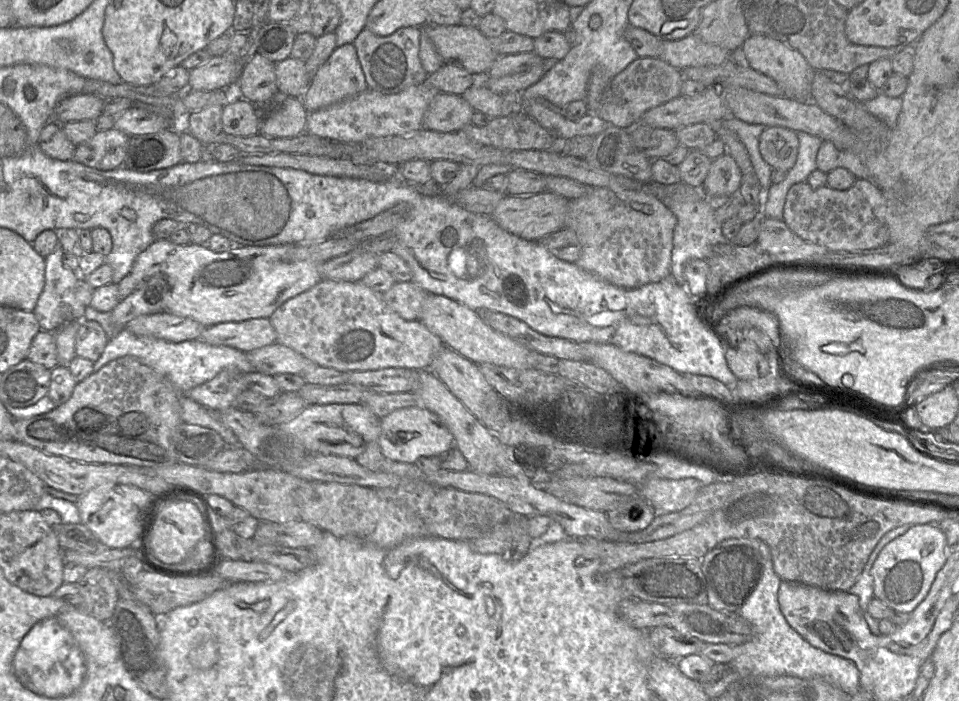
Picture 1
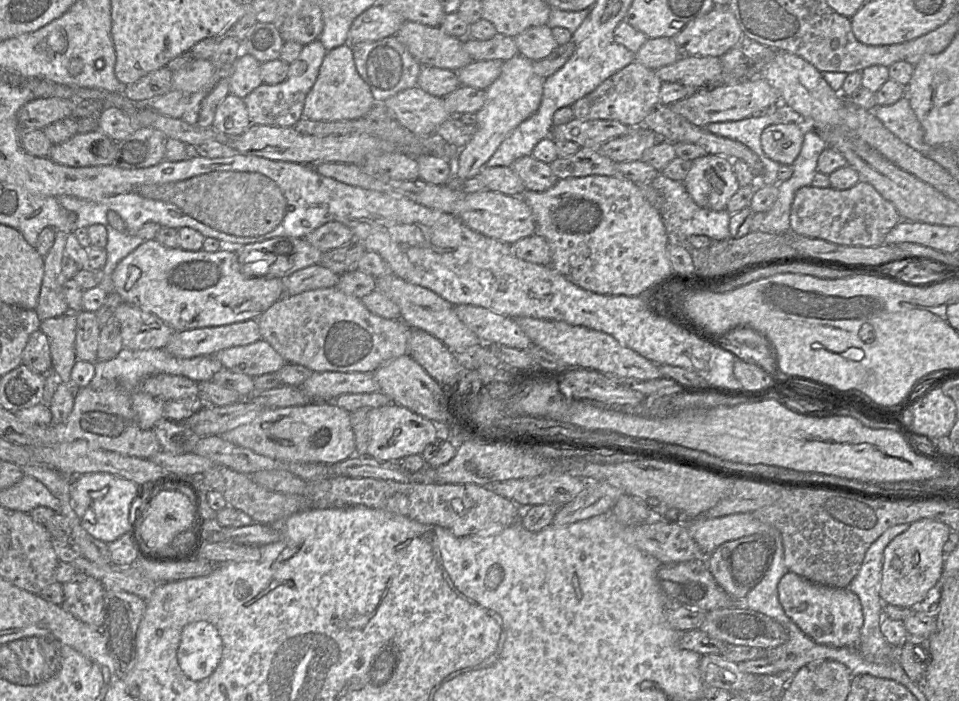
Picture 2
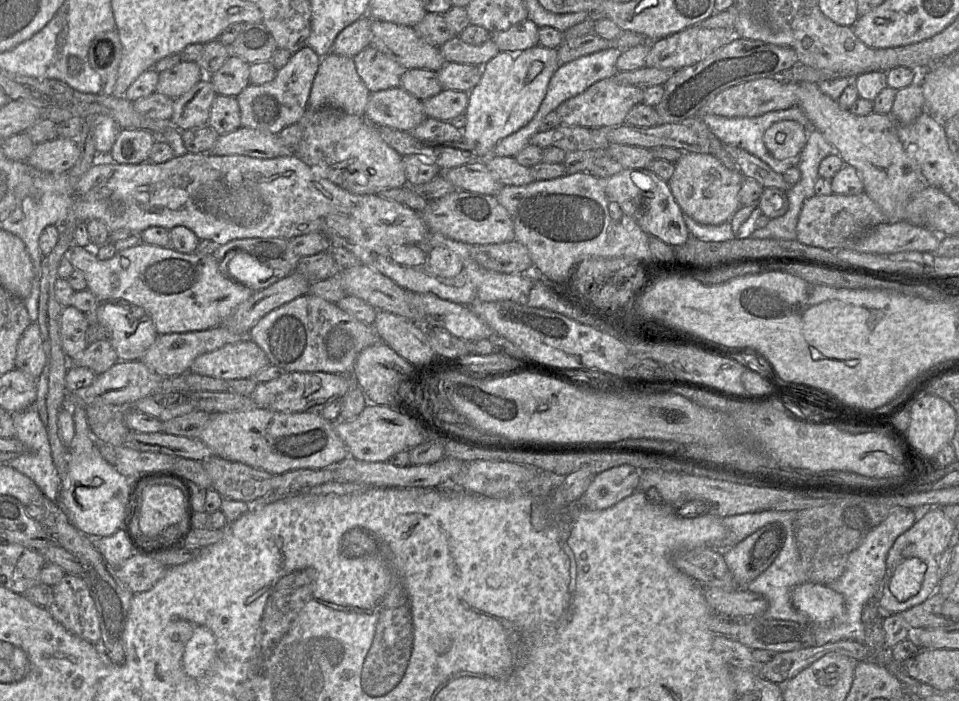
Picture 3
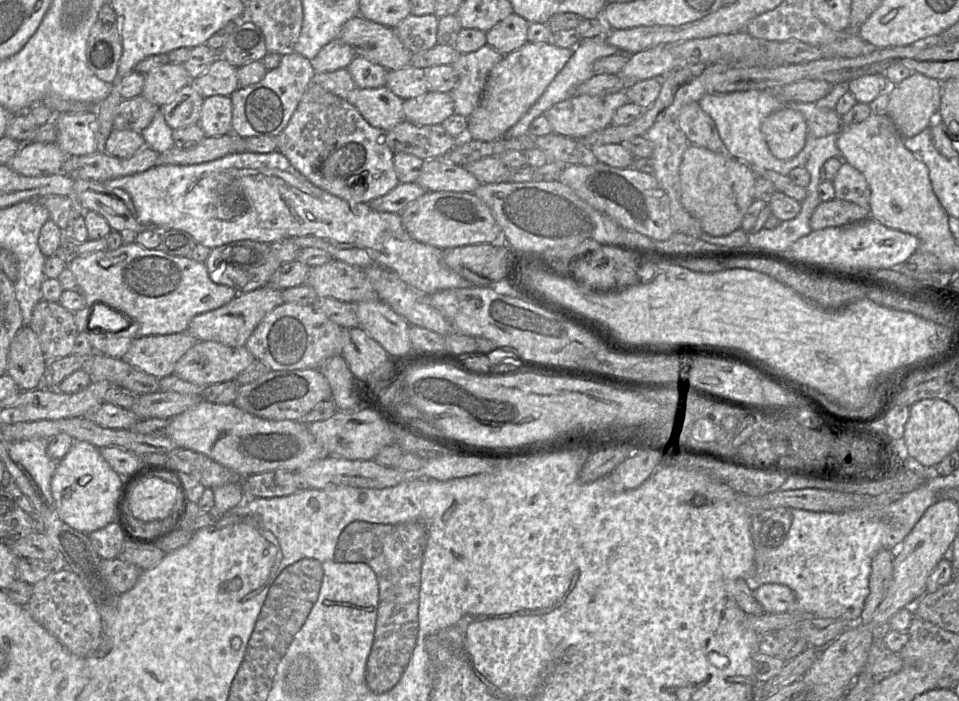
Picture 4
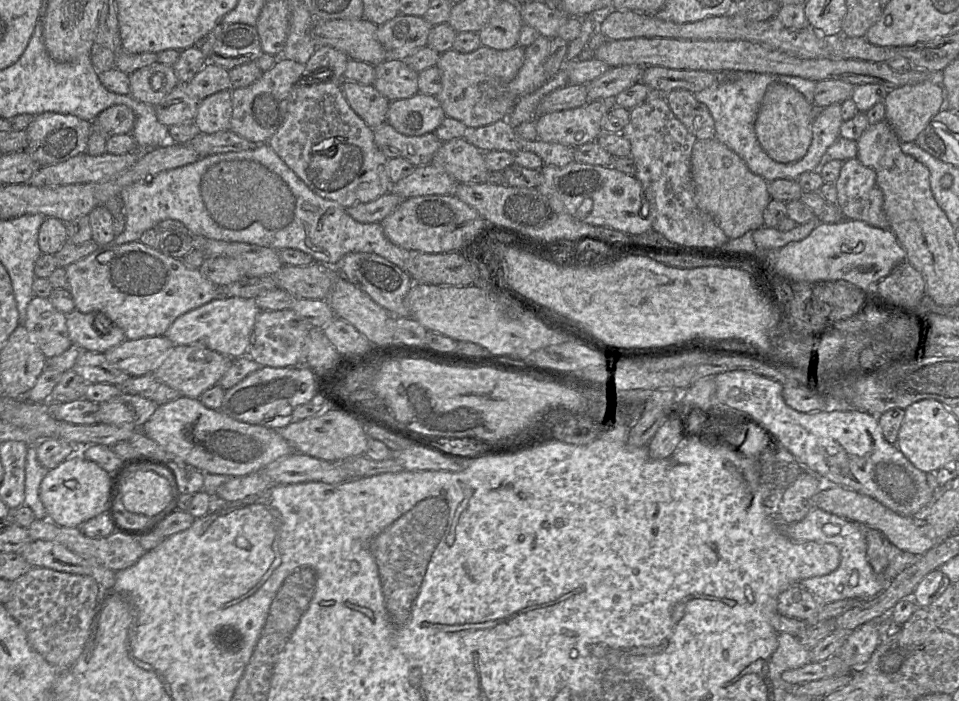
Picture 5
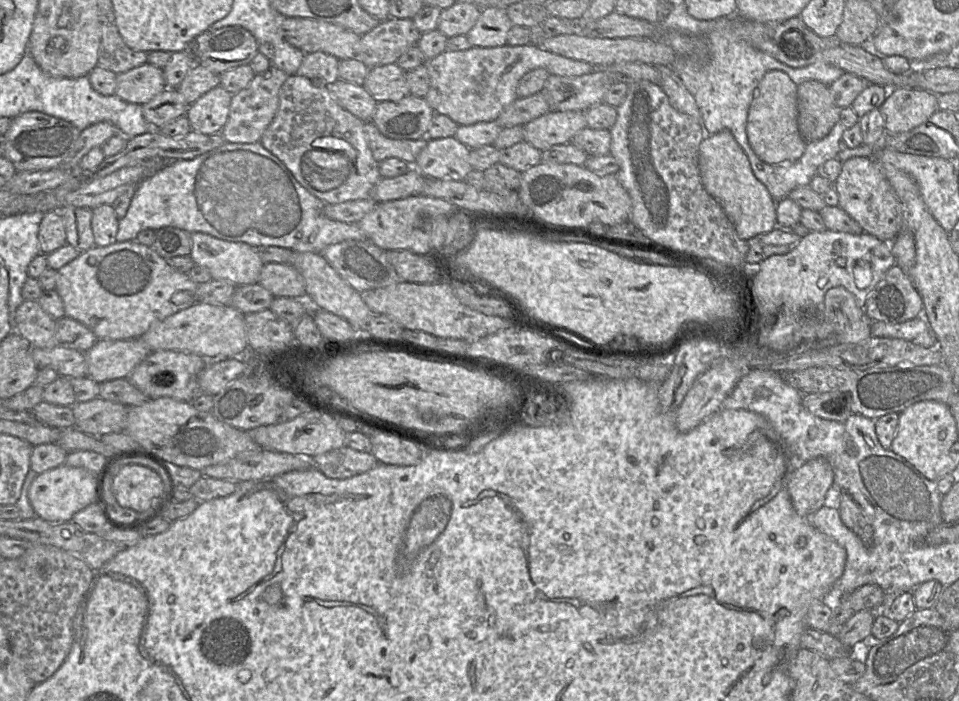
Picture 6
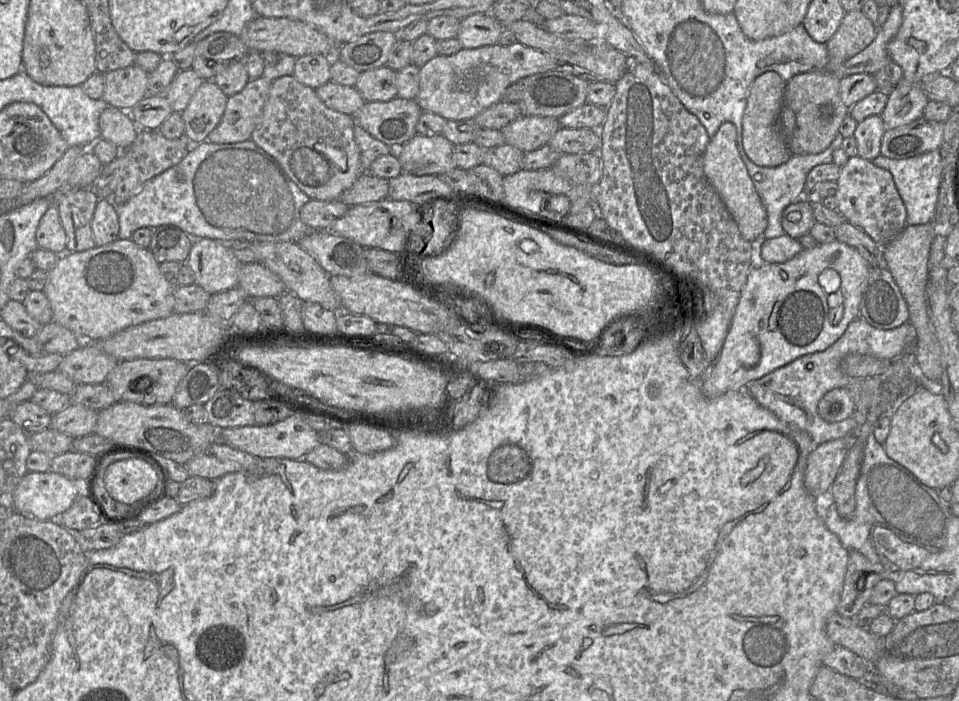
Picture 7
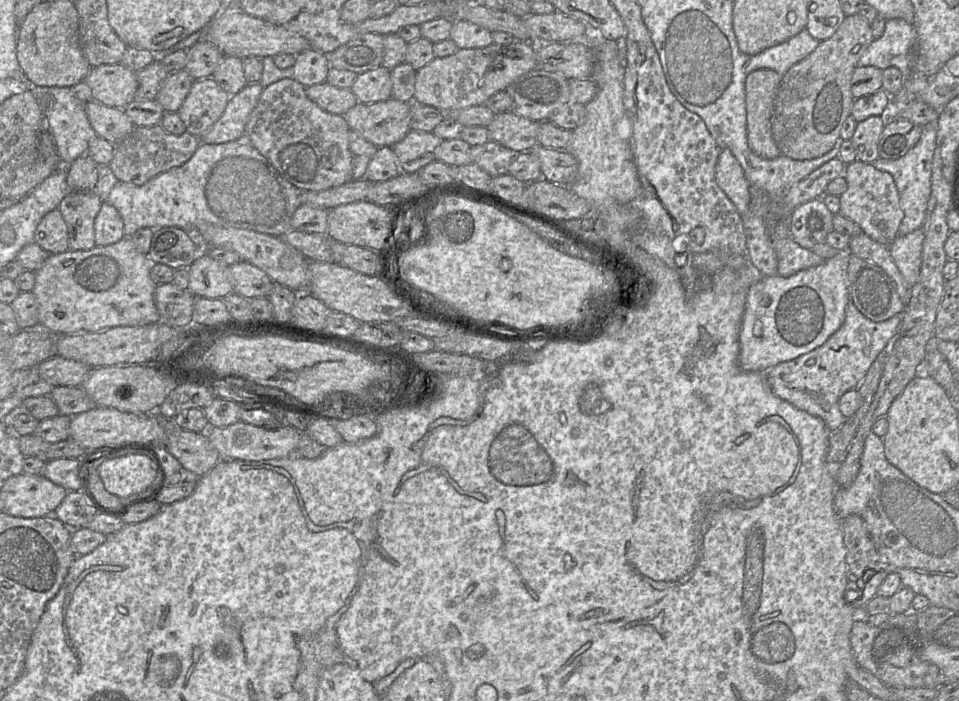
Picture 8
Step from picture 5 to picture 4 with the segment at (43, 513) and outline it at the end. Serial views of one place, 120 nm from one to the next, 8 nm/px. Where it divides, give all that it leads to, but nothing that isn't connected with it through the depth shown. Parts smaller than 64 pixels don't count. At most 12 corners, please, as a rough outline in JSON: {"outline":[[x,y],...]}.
{"outline":[[49,439],[9,443],[9,456],[22,465],[54,505],[51,480],[57,461]]}

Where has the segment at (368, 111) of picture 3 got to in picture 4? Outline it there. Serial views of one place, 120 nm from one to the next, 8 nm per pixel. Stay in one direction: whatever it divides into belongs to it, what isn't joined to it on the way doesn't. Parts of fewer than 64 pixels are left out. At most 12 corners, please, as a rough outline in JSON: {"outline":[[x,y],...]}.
{"outline":[[386,86],[355,88],[348,96],[373,127],[404,120],[404,100]]}

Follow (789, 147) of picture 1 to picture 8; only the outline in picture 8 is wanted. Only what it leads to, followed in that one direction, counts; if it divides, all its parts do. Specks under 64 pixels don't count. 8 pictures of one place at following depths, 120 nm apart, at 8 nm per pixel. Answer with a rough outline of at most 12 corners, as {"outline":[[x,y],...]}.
{"outline":[[758,69],[745,80],[748,146],[781,154],[772,115],[781,78]]}

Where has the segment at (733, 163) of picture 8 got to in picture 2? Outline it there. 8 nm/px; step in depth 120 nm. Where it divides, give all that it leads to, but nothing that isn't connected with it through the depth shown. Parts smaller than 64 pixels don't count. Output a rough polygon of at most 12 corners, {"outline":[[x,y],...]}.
{"outline":[[692,161],[683,184],[697,205],[726,208],[740,188],[732,161]]}

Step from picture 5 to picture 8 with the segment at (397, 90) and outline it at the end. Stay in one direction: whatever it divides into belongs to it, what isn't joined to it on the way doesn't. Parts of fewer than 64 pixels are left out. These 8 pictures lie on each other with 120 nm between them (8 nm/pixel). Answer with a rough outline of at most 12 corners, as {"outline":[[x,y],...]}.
{"outline":[[390,70],[358,74],[350,88],[358,102],[392,97]]}

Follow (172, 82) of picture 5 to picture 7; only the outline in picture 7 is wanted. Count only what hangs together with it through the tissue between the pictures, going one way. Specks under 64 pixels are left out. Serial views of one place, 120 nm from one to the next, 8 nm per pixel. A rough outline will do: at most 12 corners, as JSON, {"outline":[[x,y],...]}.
{"outline":[[134,64],[104,74],[102,99],[129,111],[148,94]]}

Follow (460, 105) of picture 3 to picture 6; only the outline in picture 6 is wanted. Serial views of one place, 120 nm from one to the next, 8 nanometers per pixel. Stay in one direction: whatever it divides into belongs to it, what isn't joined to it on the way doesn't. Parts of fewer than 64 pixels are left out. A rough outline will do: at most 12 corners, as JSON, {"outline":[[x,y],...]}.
{"outline":[[409,94],[378,102],[371,121],[390,139],[426,137],[434,114]]}

